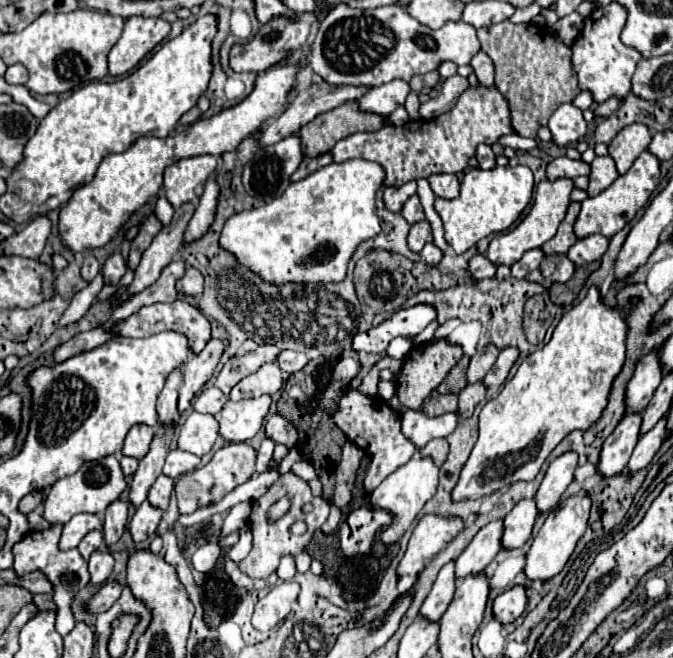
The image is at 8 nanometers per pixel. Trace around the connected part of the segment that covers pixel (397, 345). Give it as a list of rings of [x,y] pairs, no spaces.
[[[394,339],[394,343],[390,343],[390,347],[386,349],[386,355],[394,357],[394,359],[404,359],[408,355],[408,351],[412,349],[410,345],[412,345],[410,339]]]

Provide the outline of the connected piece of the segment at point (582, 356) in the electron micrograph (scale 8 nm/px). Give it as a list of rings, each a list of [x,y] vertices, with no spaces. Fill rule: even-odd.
[[[590,287],[588,295],[560,319],[552,333],[552,339],[542,349],[530,353],[518,367],[516,375],[510,381],[506,381],[500,395],[482,407],[478,415],[480,435],[460,473],[460,481],[452,491],[454,501],[480,499],[482,495],[490,495],[492,491],[502,489],[514,479],[532,481],[538,475],[546,457],[568,433],[576,429],[586,431],[600,419],[604,407],[608,405],[612,383],[616,375],[622,371],[626,359],[626,315],[628,311],[622,307],[604,305],[600,291],[596,287]]]

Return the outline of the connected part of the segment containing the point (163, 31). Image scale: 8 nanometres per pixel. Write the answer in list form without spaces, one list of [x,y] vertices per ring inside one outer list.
[[[130,17],[124,25],[120,41],[112,47],[108,55],[110,75],[116,77],[134,69],[168,33],[170,23],[160,17]]]

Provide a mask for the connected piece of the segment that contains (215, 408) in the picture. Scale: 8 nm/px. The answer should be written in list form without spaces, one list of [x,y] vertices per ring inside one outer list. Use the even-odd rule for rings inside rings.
[[[208,387],[206,391],[200,393],[200,397],[194,403],[194,411],[198,413],[210,413],[216,415],[226,403],[226,395],[218,387]]]

